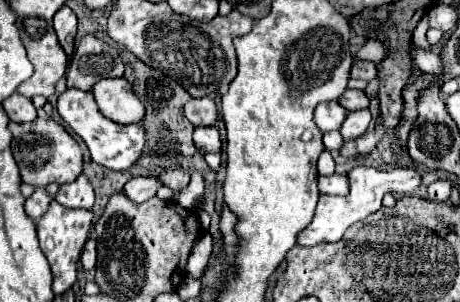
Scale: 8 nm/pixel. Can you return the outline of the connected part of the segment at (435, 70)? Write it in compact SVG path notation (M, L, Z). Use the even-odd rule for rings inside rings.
M411 46L409 56L417 62L417 66L419 66L423 72L427 72L427 74L431 74L431 76L435 76L435 78L443 76L443 62L441 62L441 58L439 58L437 54L431 54L431 52L425 52L425 50L415 50L415 48Z

